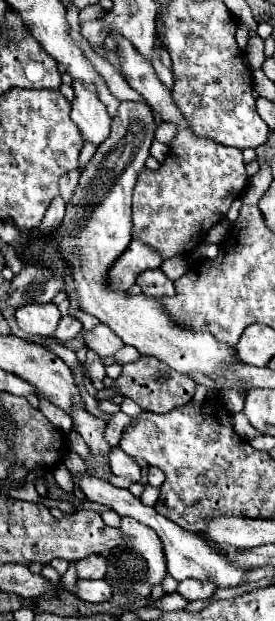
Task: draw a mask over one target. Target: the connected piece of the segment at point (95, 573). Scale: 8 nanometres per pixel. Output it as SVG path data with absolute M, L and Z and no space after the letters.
M88 556L76 562L80 580L100 580L106 574L106 560L102 556Z

